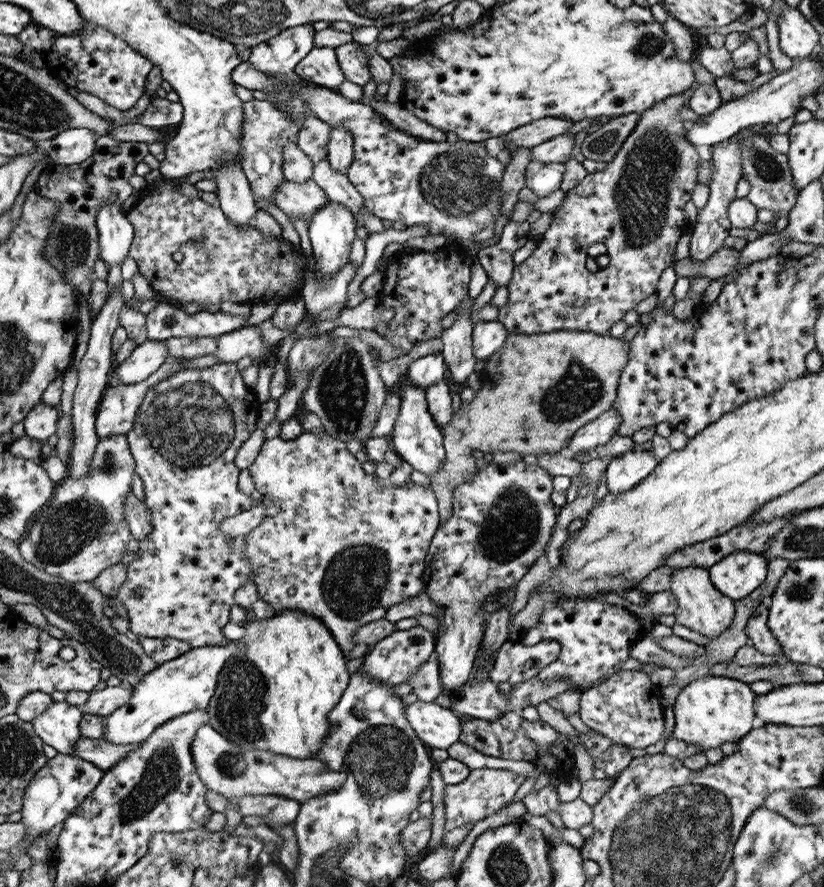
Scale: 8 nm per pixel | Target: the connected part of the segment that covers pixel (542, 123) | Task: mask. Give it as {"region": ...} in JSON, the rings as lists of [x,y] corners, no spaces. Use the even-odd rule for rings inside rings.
{"region":[[[544,117],[508,132],[501,139],[504,146],[507,146],[508,142],[514,142],[518,148],[534,148],[542,142],[565,134],[574,123],[565,118]]]}

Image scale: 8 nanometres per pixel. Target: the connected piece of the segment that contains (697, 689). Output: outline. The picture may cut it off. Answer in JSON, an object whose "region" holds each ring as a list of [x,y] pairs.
{"region":[[[702,676],[681,689],[673,711],[675,728],[673,738],[688,744],[698,744],[701,752],[720,748],[724,742],[735,742],[752,730],[757,694],[749,683],[725,676]]]}

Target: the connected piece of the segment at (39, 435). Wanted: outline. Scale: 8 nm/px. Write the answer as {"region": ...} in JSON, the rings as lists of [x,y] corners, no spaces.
{"region":[[[38,403],[24,418],[25,434],[34,440],[46,443],[56,432],[60,410],[57,406]]]}

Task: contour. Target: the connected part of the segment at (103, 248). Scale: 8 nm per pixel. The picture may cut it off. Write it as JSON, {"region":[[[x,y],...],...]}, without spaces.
{"region":[[[106,201],[98,214],[99,256],[110,265],[120,265],[129,256],[134,229],[122,210],[122,201]]]}

